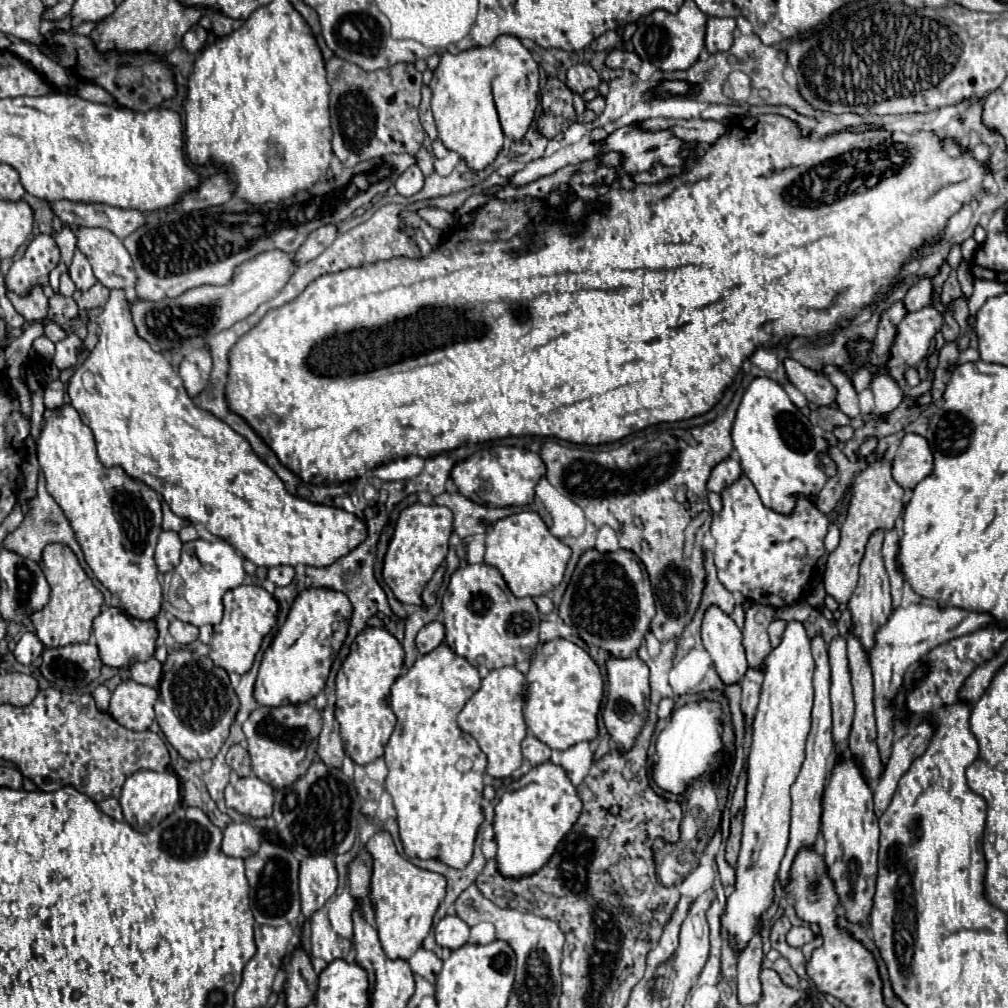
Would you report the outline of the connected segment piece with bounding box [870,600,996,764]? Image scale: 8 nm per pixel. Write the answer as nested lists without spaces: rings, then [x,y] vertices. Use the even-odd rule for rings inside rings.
[[[922,600],[918,604],[912,604],[908,608],[896,608],[890,614],[890,620],[876,632],[876,646],[870,652],[870,666],[874,674],[874,708],[876,708],[876,726],[878,726],[878,738],[876,746],[880,750],[880,760],[886,764],[890,760],[892,742],[894,742],[894,726],[896,726],[896,708],[894,700],[898,698],[904,676],[912,664],[916,664],[926,652],[936,648],[938,644],[944,644],[952,638],[976,632],[980,628],[994,626],[994,618],[988,612],[970,612],[964,608],[950,608],[950,606],[938,606],[932,600]]]

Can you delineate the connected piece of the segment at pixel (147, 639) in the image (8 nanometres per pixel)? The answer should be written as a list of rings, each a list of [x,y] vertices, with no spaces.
[[[110,606],[94,618],[94,636],[98,640],[100,658],[106,666],[128,668],[134,660],[152,658],[158,640],[158,628],[154,620],[138,620],[134,616],[128,616],[120,606]]]

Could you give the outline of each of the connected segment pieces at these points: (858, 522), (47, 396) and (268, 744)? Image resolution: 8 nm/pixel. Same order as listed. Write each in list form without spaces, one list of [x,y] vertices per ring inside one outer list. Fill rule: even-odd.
[[[874,458],[872,462],[868,462],[866,470],[862,470],[854,484],[852,484],[852,500],[848,506],[848,516],[840,528],[840,544],[838,548],[828,556],[826,562],[826,572],[824,572],[824,586],[826,592],[836,600],[836,602],[848,602],[856,582],[858,582],[858,566],[862,562],[868,538],[872,536],[872,532],[876,530],[892,530],[896,520],[902,516],[904,512],[904,488],[892,478],[892,462],[884,460],[884,458]]]
[[[60,378],[52,380],[44,388],[44,406],[46,410],[58,410],[64,404],[64,382]]]
[[[288,704],[288,706],[258,706],[248,720],[244,722],[242,730],[248,740],[248,752],[252,758],[254,774],[270,784],[272,788],[282,788],[294,782],[314,758],[308,758],[308,746],[318,740],[322,728],[322,716],[310,704]]]

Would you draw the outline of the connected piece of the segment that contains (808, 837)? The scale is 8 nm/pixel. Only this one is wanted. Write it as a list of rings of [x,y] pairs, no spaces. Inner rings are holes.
[[[822,636],[812,638],[812,656],[816,662],[814,670],[814,710],[812,710],[812,728],[806,740],[806,760],[802,764],[802,770],[792,786],[792,824],[790,824],[790,842],[786,856],[780,864],[780,882],[786,884],[788,872],[792,866],[792,860],[796,852],[802,846],[814,846],[818,828],[820,828],[820,800],[826,784],[826,776],[830,774],[830,764],[834,760],[834,738],[832,738],[832,706],[830,706],[830,664],[828,664],[828,646]]]

